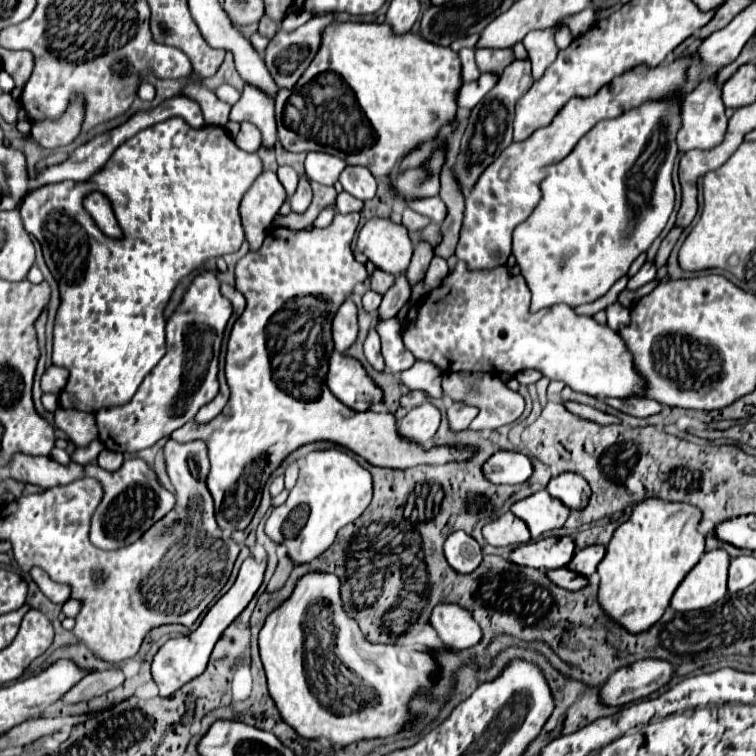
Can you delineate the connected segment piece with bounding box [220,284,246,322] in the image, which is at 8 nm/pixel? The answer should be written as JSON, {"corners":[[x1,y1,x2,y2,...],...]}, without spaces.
{"corners":[[222,284,220,286,220,290,222,290,222,294,232,302,232,306,234,306,234,314,232,314,232,322,236,322,238,318,240,318,240,314,244,312,244,306,246,306,246,300,244,300,244,296,236,290,236,288,232,288,232,286,228,286,228,284]]}

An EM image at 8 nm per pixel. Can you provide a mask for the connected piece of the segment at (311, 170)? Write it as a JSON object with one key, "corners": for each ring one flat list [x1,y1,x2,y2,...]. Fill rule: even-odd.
{"corners":[[308,152,306,156,308,178,324,186,332,186,344,168,346,168,346,162,342,162,342,158,334,158,332,154]]}

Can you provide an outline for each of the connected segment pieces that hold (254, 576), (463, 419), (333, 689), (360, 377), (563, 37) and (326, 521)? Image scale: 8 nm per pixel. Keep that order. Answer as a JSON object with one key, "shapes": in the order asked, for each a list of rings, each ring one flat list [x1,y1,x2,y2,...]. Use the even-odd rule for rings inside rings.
{"shapes":[[[248,556,244,562,242,562,242,568,240,568,240,574,234,582,234,586,208,610,208,614,204,616,204,620,200,622,200,626,186,634,186,636,180,636,180,638,172,638,168,640,160,650,158,654,154,656,154,662,152,662,152,678,154,682,158,684,160,688,160,696,170,696,174,694,178,688,182,688,186,682,190,682,192,678,200,676,204,670,206,670,206,664,208,664,208,658,216,646,216,642,220,640,222,632,238,618,238,614,248,606,248,602,254,598,254,594,258,592,262,580,264,580,264,572,266,572,266,560,258,562,254,556]],[[454,402,448,408,448,420,450,420,450,428,452,430,464,430,470,426,472,418,478,414,478,410,474,410,474,406,462,406,462,402]],[[320,570,304,574,290,598,266,618,266,624,260,630,260,658,266,670,270,696,276,702,284,722,304,738,324,736,336,746,396,734,410,722,408,700,418,688,430,688,436,672,434,656,426,646,410,648,384,644,384,648,380,648,366,642,358,622,350,618,342,606,340,578,336,574,322,574]],[[334,352,330,356,330,370,326,382,332,394,356,412,368,410,374,404,384,402,382,388,376,386,376,382,368,376,364,366,356,358]],[[560,26,554,30,554,40,556,40,556,46,558,48,566,48,570,42,572,42,572,32,568,26]],[[336,448,328,450,314,450,304,458,304,466,300,468,300,476,296,486,290,490,288,500,274,508,270,518,266,520,266,534,288,548,290,558,300,564,300,562,310,562,312,558,320,556,336,538,336,532,344,528,346,524,354,522,356,518,362,516,362,512,368,508,372,502,372,474,362,468,352,456,346,452,340,452],[306,504,310,508,310,518,302,532,296,538,286,538,282,536,282,524,286,516,290,514,292,508]]]}

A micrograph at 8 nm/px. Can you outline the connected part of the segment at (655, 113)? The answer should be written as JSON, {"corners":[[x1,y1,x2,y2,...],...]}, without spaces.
{"corners":[[666,100,666,102,644,102,644,106,630,110,618,118,612,120,602,120,598,122,578,144,576,148,558,164,552,164,546,168,548,176,542,180,540,190,542,190,542,198,538,202,538,206,534,208,534,212,514,230,514,242,512,242,512,254,516,256,516,262,520,264,520,272,528,282,528,288,532,290,532,312,538,312,542,308,548,306,556,306,556,304,568,304,572,308,576,308,578,304,586,304,586,302,594,302,596,298,604,296,612,284,624,276,630,268,630,264,650,248,650,244,658,238,658,234,664,230,672,208,674,208,674,186,672,186,672,166,678,154,676,148,676,132,680,128,680,112,678,112,678,104,676,100]]}

